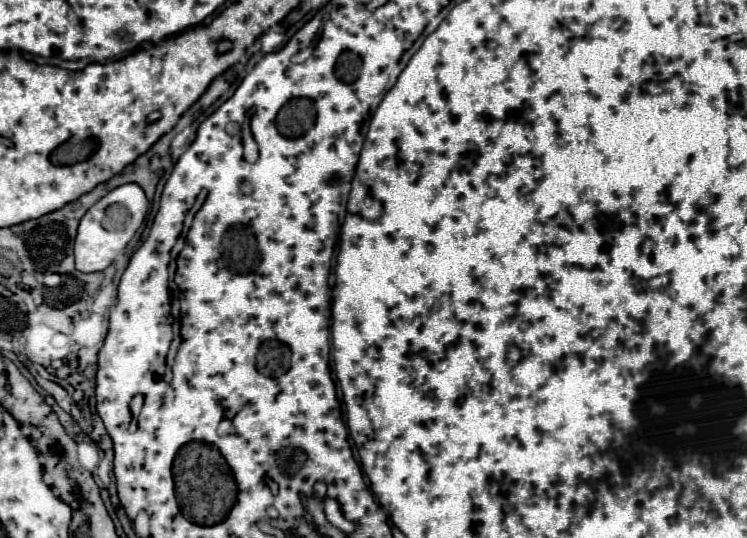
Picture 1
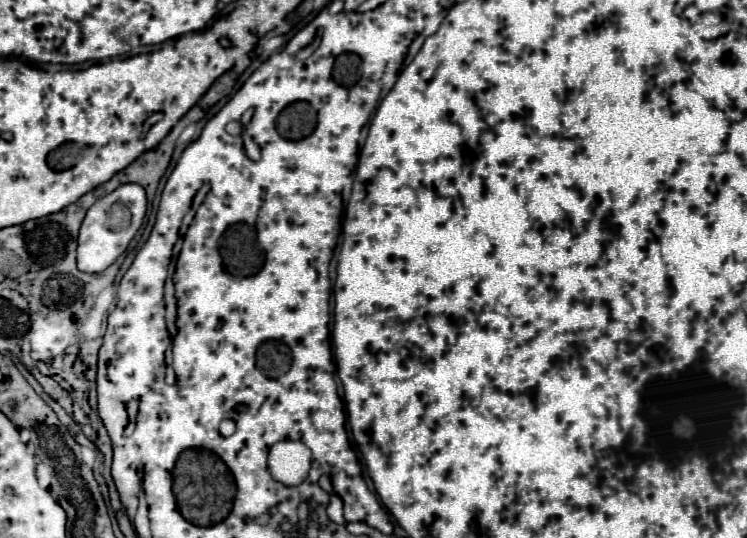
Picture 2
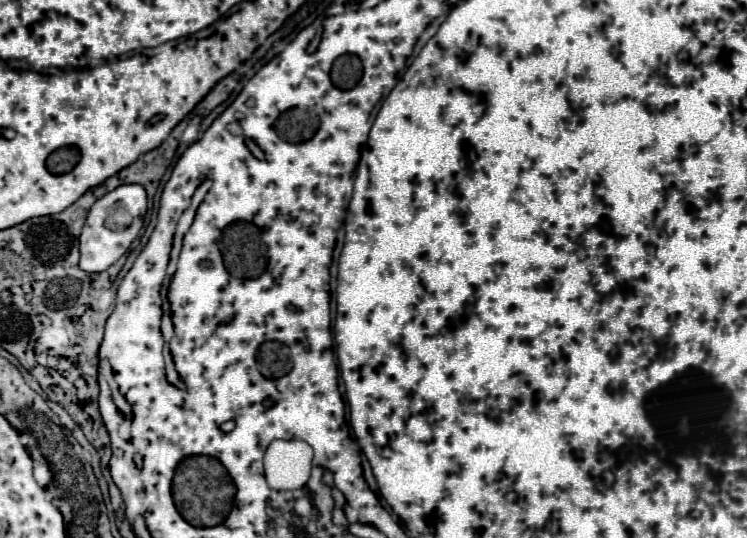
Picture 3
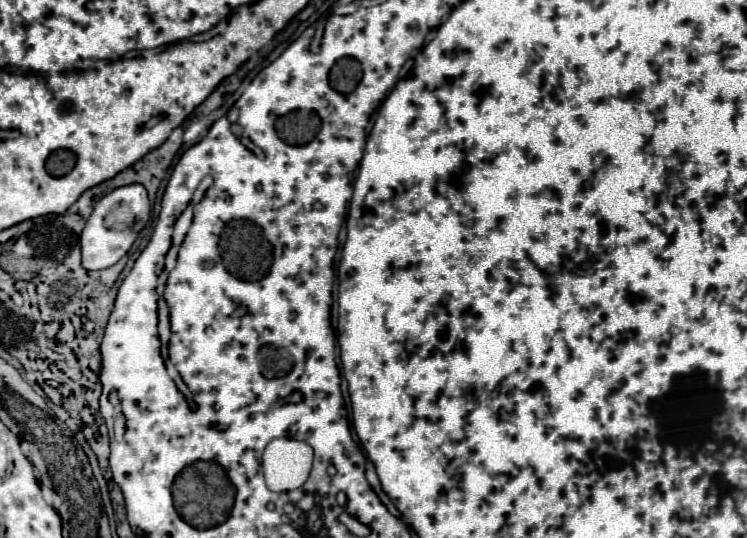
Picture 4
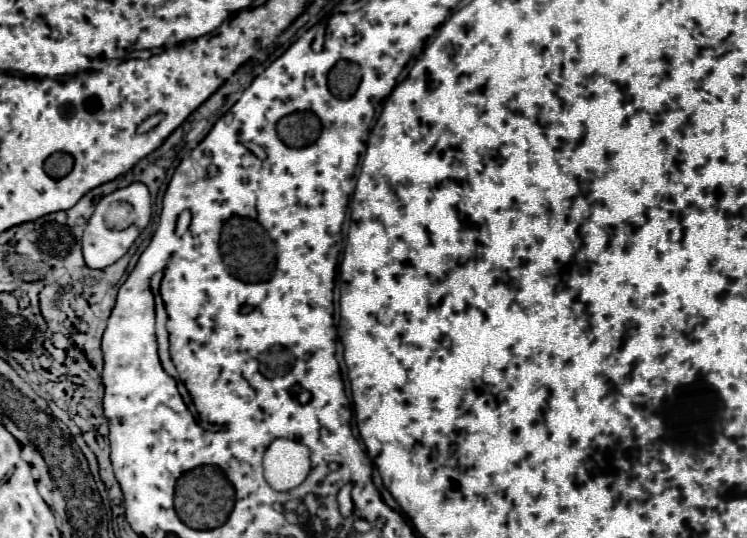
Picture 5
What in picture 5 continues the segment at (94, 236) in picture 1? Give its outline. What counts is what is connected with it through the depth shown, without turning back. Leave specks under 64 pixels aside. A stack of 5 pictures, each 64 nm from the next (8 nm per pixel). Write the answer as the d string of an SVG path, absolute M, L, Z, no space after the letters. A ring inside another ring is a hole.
M134 182L126 188L120 188L108 196L104 196L92 218L86 224L84 238L82 238L82 252L88 268L106 268L120 260L128 248L134 244L134 240L140 236L140 232L146 228L150 220L150 192L142 182Z

